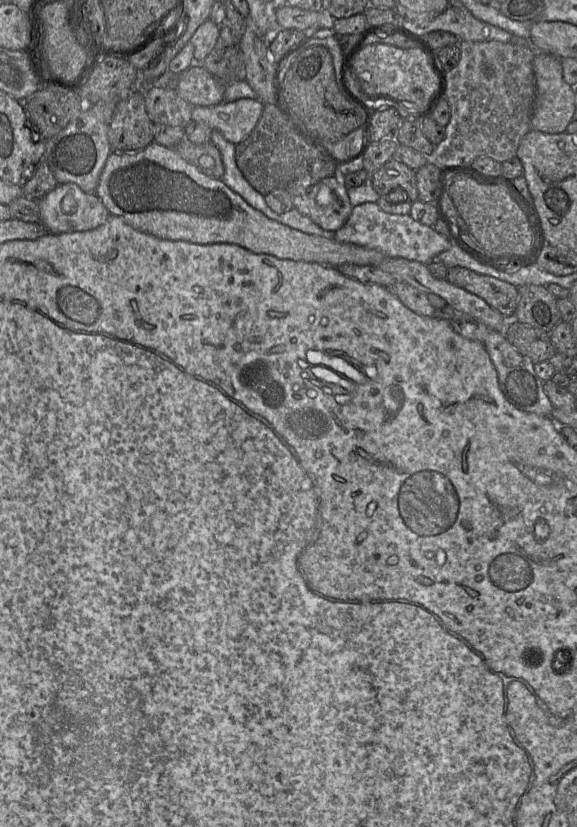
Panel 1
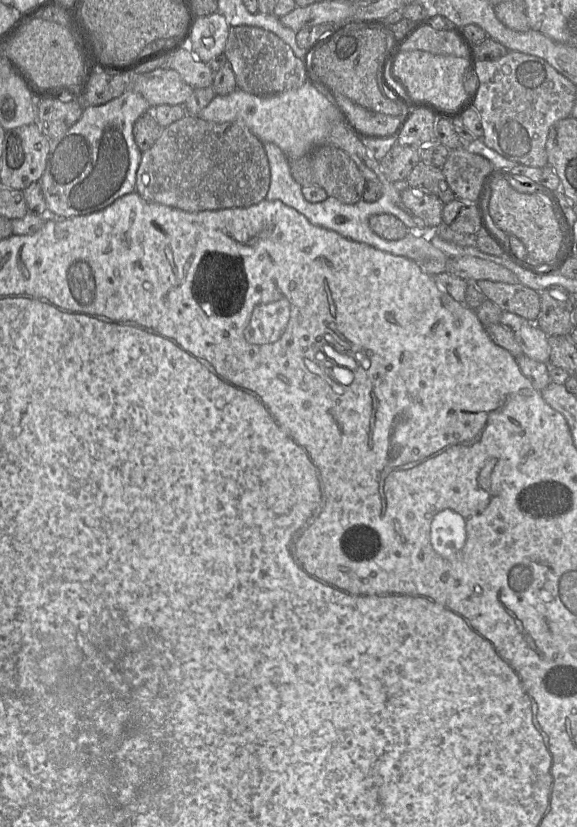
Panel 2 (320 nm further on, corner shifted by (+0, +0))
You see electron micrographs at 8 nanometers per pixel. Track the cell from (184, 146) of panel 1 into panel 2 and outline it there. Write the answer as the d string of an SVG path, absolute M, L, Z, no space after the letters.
M186 114L163 127L154 145L142 152L136 173L135 192L147 202L194 213L257 204L265 199L269 186L270 168L263 143L243 123L215 123L197 115Z

